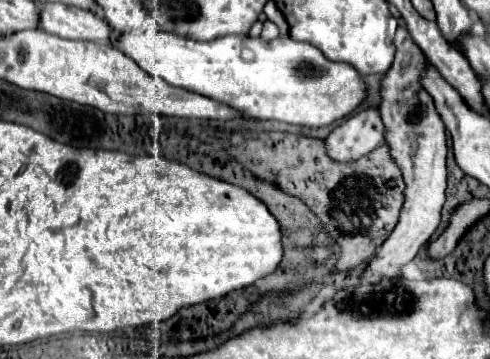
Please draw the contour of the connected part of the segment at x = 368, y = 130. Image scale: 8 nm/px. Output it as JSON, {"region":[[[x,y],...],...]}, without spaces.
{"region":[[[362,110],[334,128],[326,138],[326,154],[334,162],[354,162],[372,152],[384,140],[384,126],[378,110]]]}

